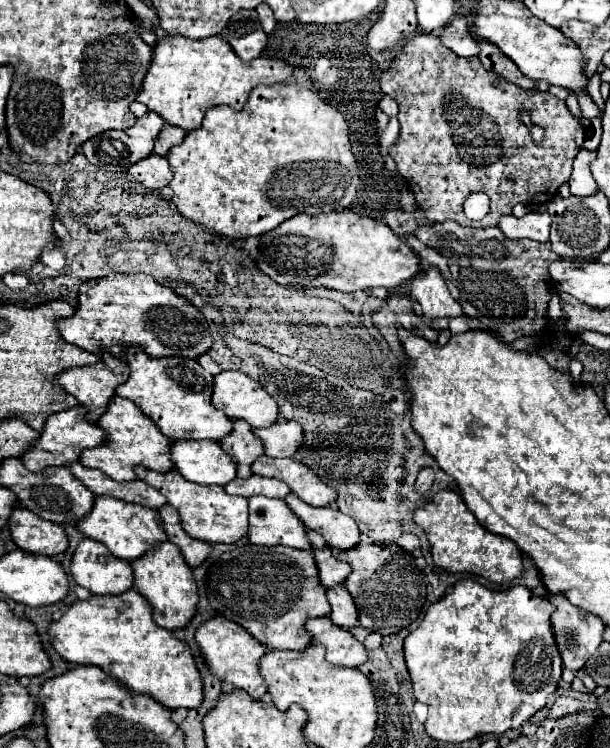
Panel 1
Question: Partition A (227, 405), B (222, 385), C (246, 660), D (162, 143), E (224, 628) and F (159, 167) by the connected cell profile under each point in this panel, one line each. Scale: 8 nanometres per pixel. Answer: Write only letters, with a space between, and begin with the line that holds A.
A B
C E
D
F

